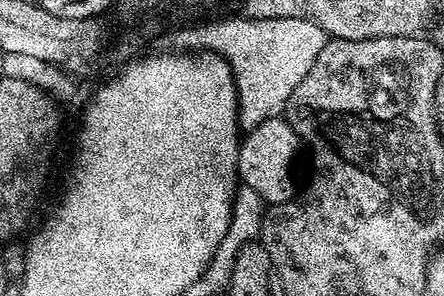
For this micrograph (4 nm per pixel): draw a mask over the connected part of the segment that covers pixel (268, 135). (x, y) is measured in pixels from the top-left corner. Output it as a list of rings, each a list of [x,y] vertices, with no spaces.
[[[283,116],[258,123],[258,127],[243,134],[240,142],[240,158],[236,164],[239,180],[269,206],[291,201],[298,189],[298,185],[292,182],[292,168],[296,165],[299,149],[302,149],[302,142]]]

